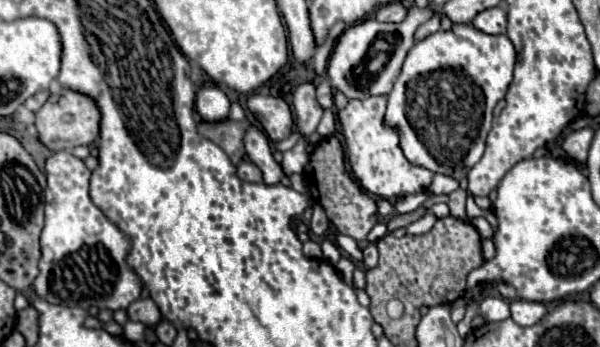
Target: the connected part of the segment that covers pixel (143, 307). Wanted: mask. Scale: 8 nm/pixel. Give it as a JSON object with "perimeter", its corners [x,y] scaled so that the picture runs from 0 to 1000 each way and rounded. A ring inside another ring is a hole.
{"perimeter":[[[230,862],[230,867],[223,867],[213,890],[210,890],[210,902],[213,902],[213,919],[217,925],[233,925],[233,931],[240,931],[243,942],[257,942],[263,925],[267,925],[267,902],[263,902],[263,885],[257,879],[257,867],[250,867],[250,862]]]}

